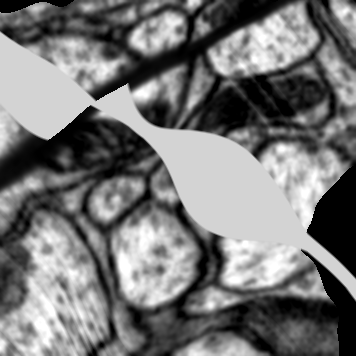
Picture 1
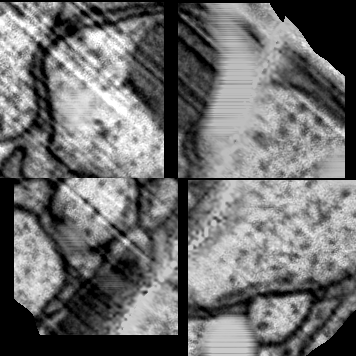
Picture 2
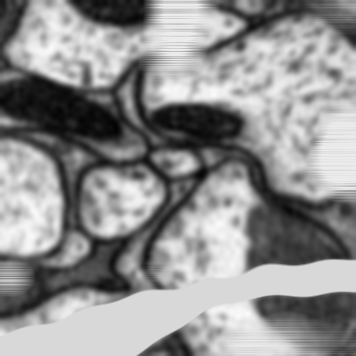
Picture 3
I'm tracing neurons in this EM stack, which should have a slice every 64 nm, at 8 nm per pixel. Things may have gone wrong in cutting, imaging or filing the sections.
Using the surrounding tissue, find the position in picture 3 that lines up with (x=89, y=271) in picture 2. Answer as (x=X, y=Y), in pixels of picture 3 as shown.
(x=82, y=151)

